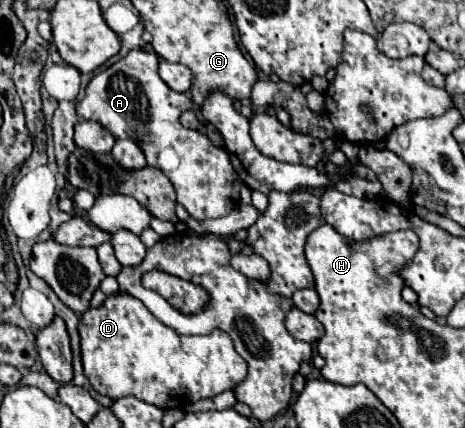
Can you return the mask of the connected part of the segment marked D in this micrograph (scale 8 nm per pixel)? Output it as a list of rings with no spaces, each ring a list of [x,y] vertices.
[[[116,292],[112,296],[106,296],[100,308],[88,308],[82,314],[78,332],[80,332],[84,374],[98,394],[108,396],[112,400],[134,396],[162,410],[186,408],[196,400],[212,398],[224,390],[234,390],[246,378],[246,362],[234,350],[234,344],[226,332],[216,328],[204,336],[178,334],[176,330],[156,320],[152,312],[138,298],[126,292]]]

